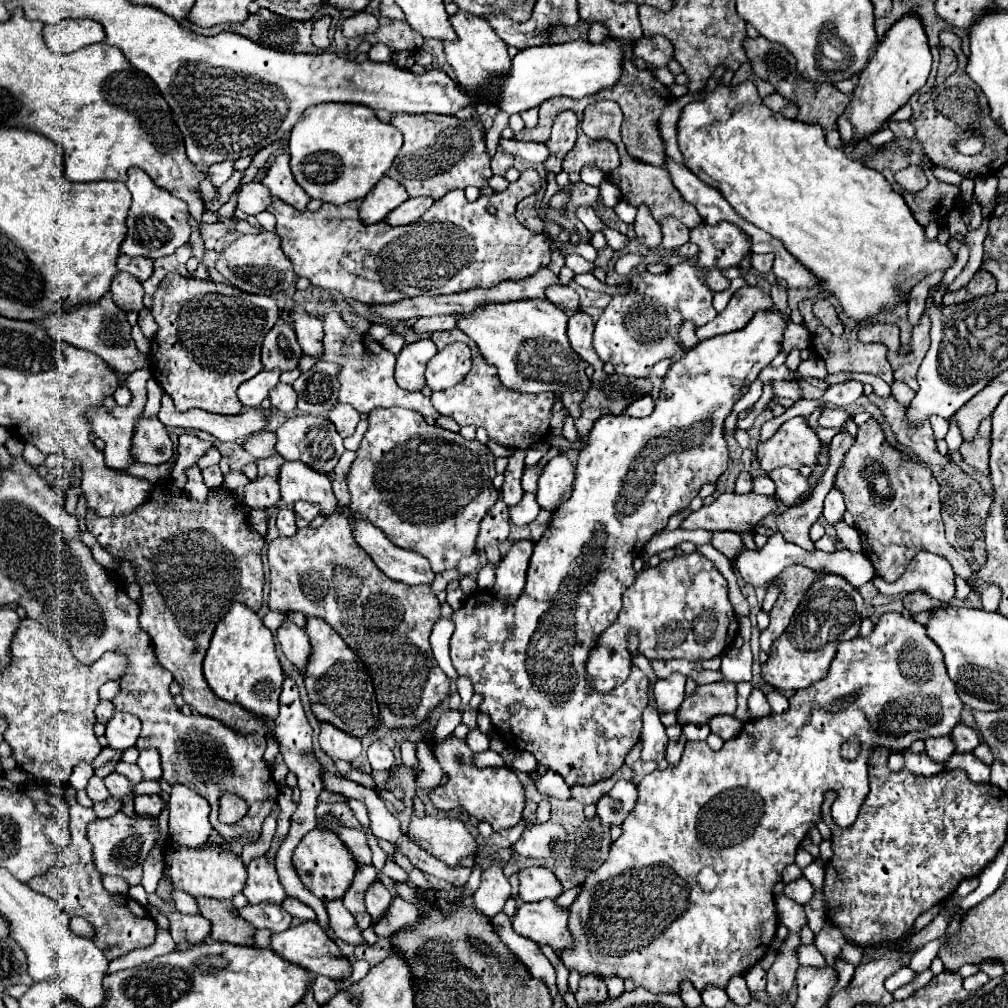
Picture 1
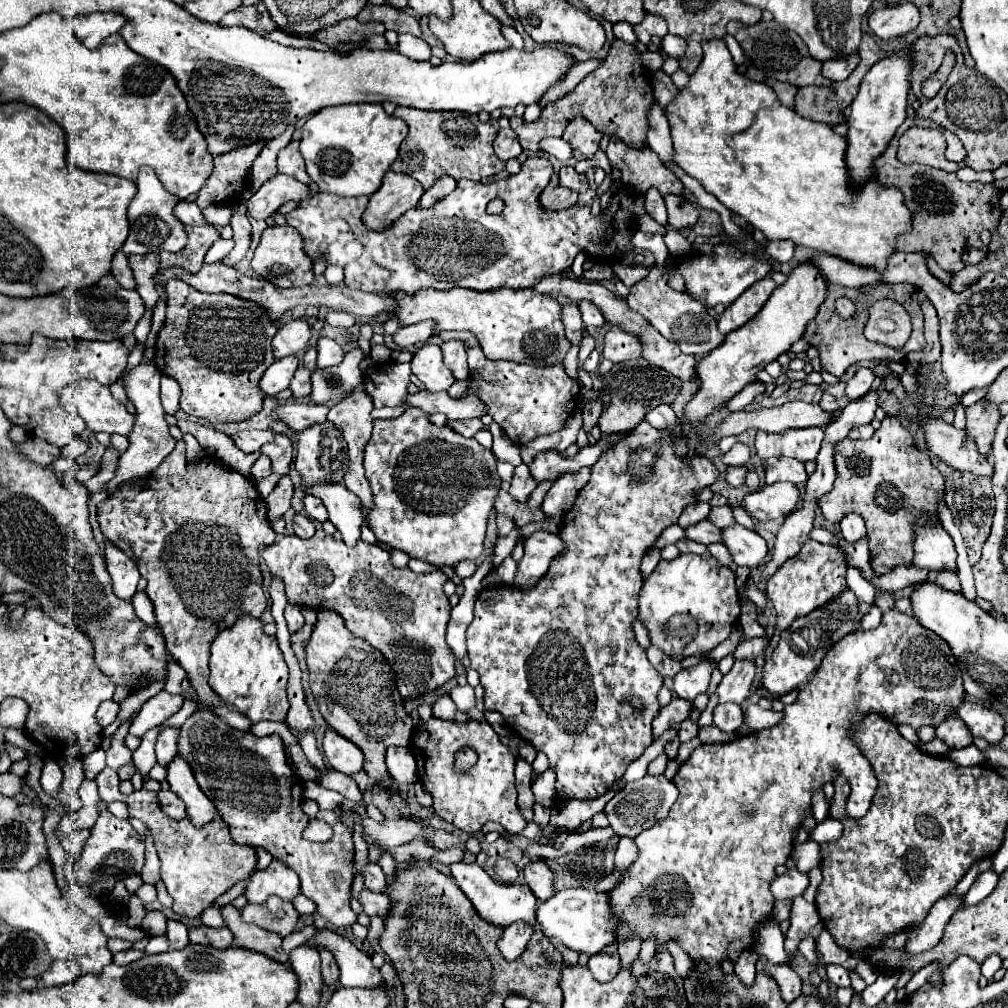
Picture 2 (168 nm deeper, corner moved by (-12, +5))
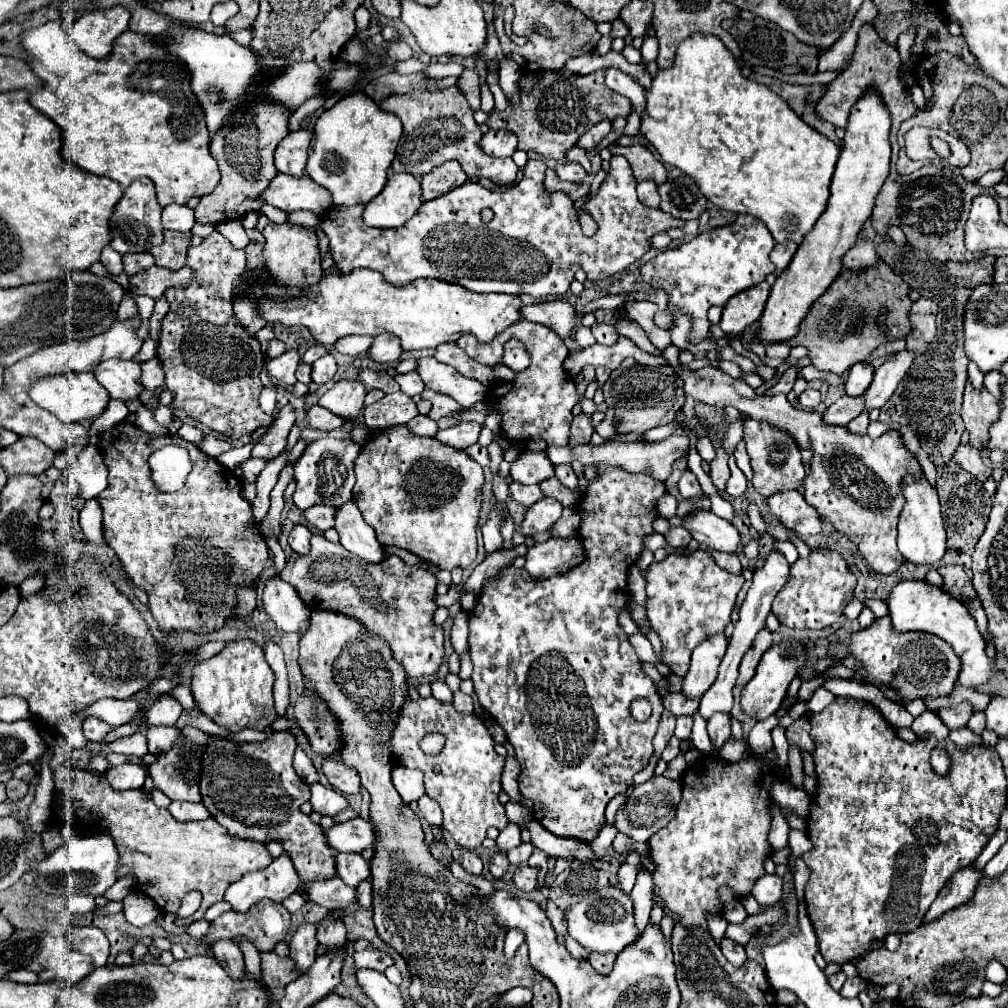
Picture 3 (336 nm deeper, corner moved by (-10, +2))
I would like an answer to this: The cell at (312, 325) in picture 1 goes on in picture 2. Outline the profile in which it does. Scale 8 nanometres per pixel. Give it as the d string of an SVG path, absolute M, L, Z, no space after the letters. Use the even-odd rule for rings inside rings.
M318 339L318 367L332 367L344 357L342 347L334 339Z

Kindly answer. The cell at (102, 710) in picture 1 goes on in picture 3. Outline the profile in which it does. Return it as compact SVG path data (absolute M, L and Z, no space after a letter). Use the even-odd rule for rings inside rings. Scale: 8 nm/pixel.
M88 718L88 720L84 722L84 736L86 736L86 740L90 740L90 742L102 740L108 732L110 732L110 726L108 726L106 722L98 720L98 718Z

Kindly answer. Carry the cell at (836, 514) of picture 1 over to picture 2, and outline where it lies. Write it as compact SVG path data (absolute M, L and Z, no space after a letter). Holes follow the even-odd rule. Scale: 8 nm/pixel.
M854 511L848 513L844 519L840 519L840 529L842 529L842 537L846 541L856 541L856 539L866 535L864 519L860 515L856 515Z

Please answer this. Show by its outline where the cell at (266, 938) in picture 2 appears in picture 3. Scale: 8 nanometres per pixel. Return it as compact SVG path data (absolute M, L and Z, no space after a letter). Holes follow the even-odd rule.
M262 952L262 976L264 982L270 990L278 988L278 986L286 986L290 982L294 982L294 978L298 978L298 970L294 966L292 958L280 958L276 952Z

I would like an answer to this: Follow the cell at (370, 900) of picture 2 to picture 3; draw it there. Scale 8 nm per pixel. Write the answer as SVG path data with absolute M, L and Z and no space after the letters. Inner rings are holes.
M338 876L330 880L318 880L318 882L306 882L298 888L298 892L310 900L316 902L328 910L346 908L356 904L356 890L346 886Z

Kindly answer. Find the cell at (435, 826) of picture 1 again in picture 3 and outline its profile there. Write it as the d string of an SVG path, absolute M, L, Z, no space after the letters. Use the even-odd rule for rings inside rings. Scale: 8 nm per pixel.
M354 818L324 830L326 842L338 852L362 852L374 848L374 826L370 820Z

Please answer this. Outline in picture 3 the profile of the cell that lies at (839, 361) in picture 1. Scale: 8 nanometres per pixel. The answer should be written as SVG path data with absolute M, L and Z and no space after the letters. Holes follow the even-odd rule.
M878 258L878 262L866 270L842 270L814 306L810 306L800 332L794 338L784 340L784 344L800 344L808 348L808 358L818 370L844 376L852 364L864 362L878 344L888 338L904 338L910 332L910 306L912 300L908 298L908 286L882 258ZM848 302L854 304L850 306ZM880 308L886 308L886 330L880 330Z

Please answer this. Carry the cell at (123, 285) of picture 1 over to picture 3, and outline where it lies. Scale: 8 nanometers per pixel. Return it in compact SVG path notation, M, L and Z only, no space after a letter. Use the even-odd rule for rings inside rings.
M110 246L102 248L102 252L100 252L100 262L102 262L102 264L106 266L106 270L112 272L114 276L118 276L118 274L122 272L122 256L120 256L116 250L112 250Z

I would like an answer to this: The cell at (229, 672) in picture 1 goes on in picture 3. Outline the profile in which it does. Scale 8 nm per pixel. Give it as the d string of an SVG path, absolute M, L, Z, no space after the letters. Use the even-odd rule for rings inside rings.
M234 640L210 660L194 666L190 690L196 700L196 708L226 730L266 730L276 720L272 684L274 672L264 660L262 648L256 646L252 640Z

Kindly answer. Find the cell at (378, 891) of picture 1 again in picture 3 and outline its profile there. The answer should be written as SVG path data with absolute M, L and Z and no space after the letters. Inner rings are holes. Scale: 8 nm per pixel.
M338 854L336 870L338 878L342 878L352 888L370 876L370 866L360 854Z

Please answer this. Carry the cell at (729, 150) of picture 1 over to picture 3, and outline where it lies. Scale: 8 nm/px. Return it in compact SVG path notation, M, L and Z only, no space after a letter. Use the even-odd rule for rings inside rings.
M692 34L692 38L686 38L680 42L674 62L670 68L660 68L658 74L652 78L652 86L646 90L646 110L642 112L642 126L640 132L642 136L650 142L650 146L660 154L662 162L676 166L678 170L682 170L684 174L692 176L696 180L696 184L700 186L702 194L718 208L734 212L734 214L752 214L758 220L762 220L768 230L772 232L776 242L784 242L784 240L794 240L796 244L800 244L806 236L806 232L812 230L814 222L820 218L820 214L826 208L828 196L830 196L830 180L834 174L834 166L836 166L836 154L840 154L840 148L830 142L828 138L824 138L822 134L818 134L814 128L810 128L806 122L802 122L792 110L790 106L786 106L786 102L782 98L778 98L778 94L774 94L766 84L758 84L752 82L748 78L742 76L740 66L736 62L736 58L726 50L726 46L720 42L720 38L714 38L712 34Z

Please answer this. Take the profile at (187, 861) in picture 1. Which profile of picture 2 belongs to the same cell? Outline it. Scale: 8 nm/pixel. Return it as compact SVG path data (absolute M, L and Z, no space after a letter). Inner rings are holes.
M110 767L96 775L100 799L110 801L126 801L130 817L142 819L154 835L154 843L158 849L158 857L162 861L160 877L174 899L174 913L184 917L198 917L206 907L210 907L220 895L224 895L234 883L248 877L256 867L256 853L248 845L232 843L228 825L216 817L214 821L206 823L202 829L192 827L188 819L176 821L166 817L158 807L158 797L154 791L134 791L130 797L124 797L118 789L118 773Z

